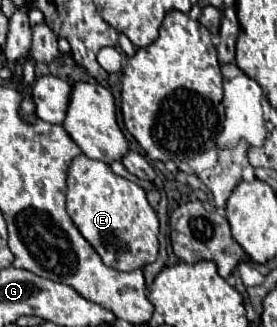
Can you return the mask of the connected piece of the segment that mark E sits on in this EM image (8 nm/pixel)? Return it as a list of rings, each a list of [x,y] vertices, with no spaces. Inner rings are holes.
[[[84,153],[68,167],[66,209],[82,237],[94,247],[102,261],[118,271],[142,269],[158,257],[158,215],[146,199],[146,191],[112,173],[104,161],[94,161]]]

